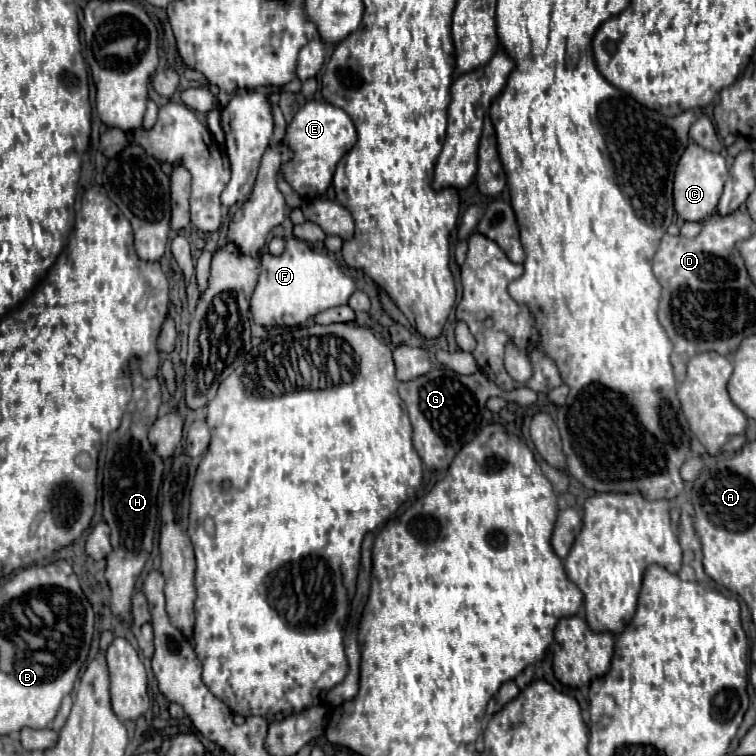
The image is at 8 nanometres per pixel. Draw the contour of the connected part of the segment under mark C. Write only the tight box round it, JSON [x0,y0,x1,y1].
[674,142,728,222]

